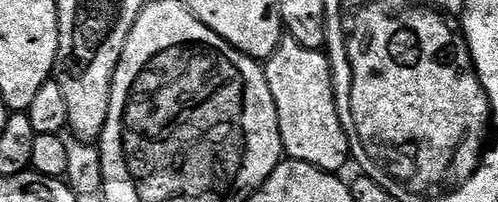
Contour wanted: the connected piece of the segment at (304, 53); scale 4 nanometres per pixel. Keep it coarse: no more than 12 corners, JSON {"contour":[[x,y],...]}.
{"contour":[[293,38],[263,63],[285,155],[350,162],[332,66]]}

